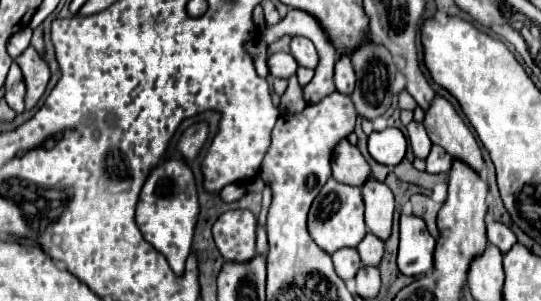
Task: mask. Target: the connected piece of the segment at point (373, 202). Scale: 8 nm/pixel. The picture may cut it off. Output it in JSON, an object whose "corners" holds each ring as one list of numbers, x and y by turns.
{"corners":[[370,176,362,184,362,198,366,204,366,226,372,234,386,240,392,228,392,214,394,214,394,194,392,190]]}

